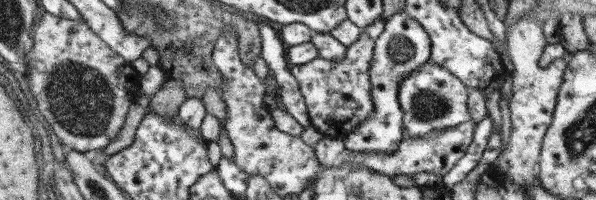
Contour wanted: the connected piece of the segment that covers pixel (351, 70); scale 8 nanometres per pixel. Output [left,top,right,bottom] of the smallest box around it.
[289,20,385,139]

